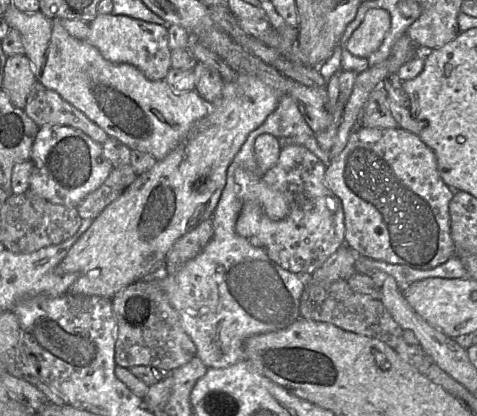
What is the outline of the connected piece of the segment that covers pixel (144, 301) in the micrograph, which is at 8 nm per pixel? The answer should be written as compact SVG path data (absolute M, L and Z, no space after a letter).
M139 279L129 284L112 298L112 309L116 319L116 365L125 368L144 365L170 374L196 356L194 342L185 332L178 313L156 281Z

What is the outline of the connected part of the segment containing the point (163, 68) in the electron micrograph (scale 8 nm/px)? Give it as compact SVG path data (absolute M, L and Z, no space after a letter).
M98 14L89 23L87 43L114 63L126 63L139 69L151 81L164 80L171 68L171 50L167 27L125 15Z

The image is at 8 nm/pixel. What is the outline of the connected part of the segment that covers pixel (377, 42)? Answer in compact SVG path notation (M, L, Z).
M369 9L345 48L352 55L367 59L379 49L390 27L391 16L386 10Z

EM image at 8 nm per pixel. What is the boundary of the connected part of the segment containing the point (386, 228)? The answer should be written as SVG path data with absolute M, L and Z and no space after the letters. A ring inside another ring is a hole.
M361 127L350 136L343 151L326 166L325 184L342 203L345 245L356 255L427 270L456 254L449 217L449 204L456 191L442 180L434 152L418 135L401 128Z

